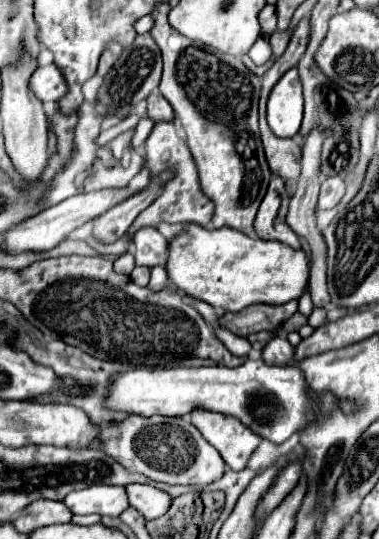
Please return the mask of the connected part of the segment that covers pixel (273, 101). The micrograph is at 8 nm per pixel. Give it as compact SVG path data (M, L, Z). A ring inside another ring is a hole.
M289 69L267 99L267 123L277 137L293 137L301 127L303 87L297 69Z

